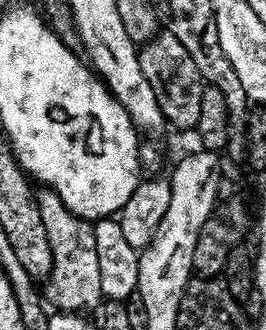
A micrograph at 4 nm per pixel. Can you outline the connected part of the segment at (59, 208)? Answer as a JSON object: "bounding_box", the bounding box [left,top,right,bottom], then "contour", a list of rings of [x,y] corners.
{"bounding_box":[39,189,102,311],"contour":[[[51,189],[39,190],[40,214],[48,228],[52,270],[42,285],[42,297],[56,311],[88,311],[101,304],[102,294],[98,283],[98,251],[94,243],[92,225],[83,217],[76,217],[64,205],[64,200]]]}

